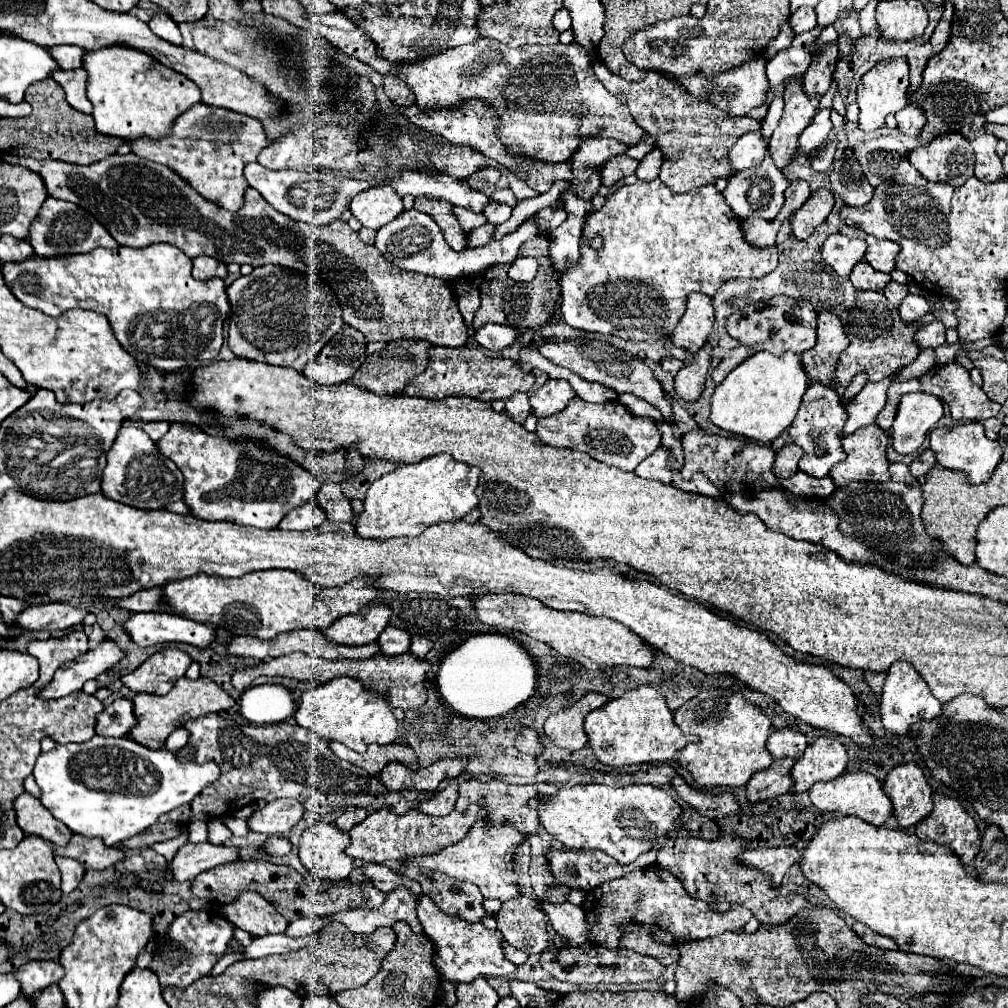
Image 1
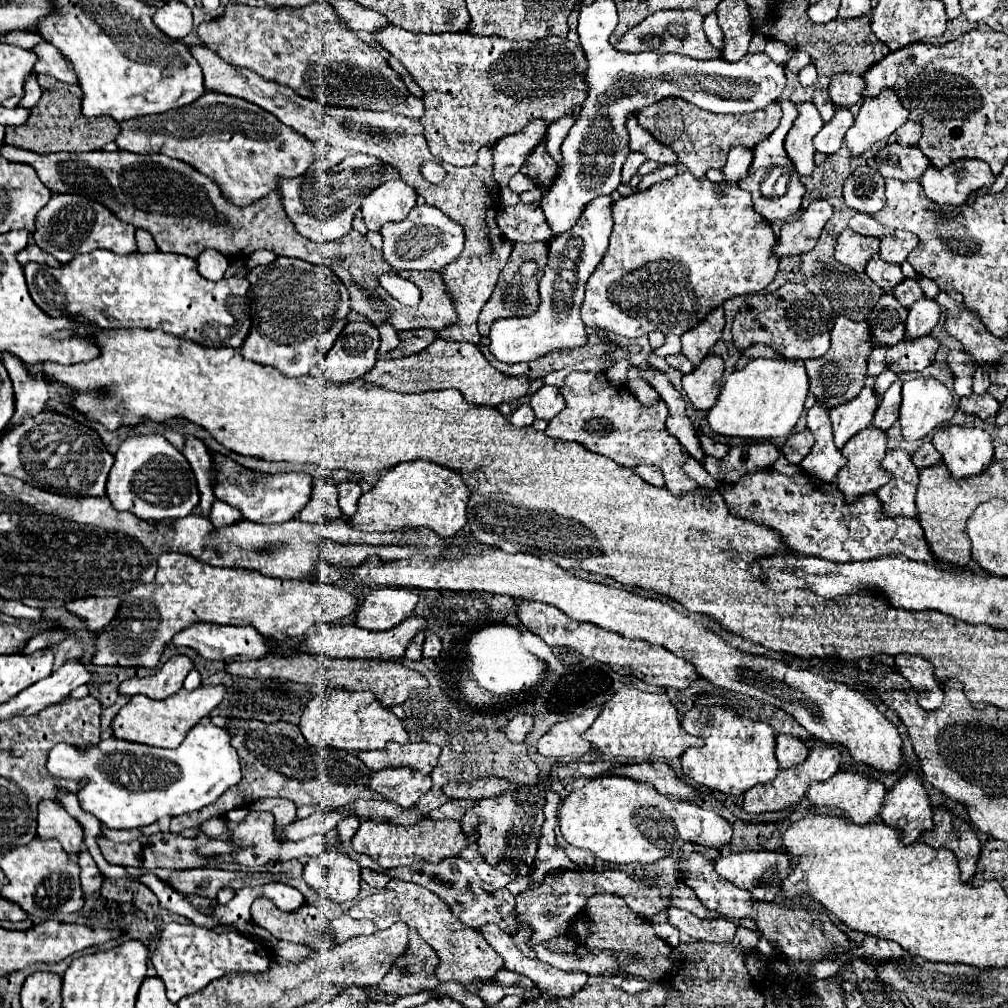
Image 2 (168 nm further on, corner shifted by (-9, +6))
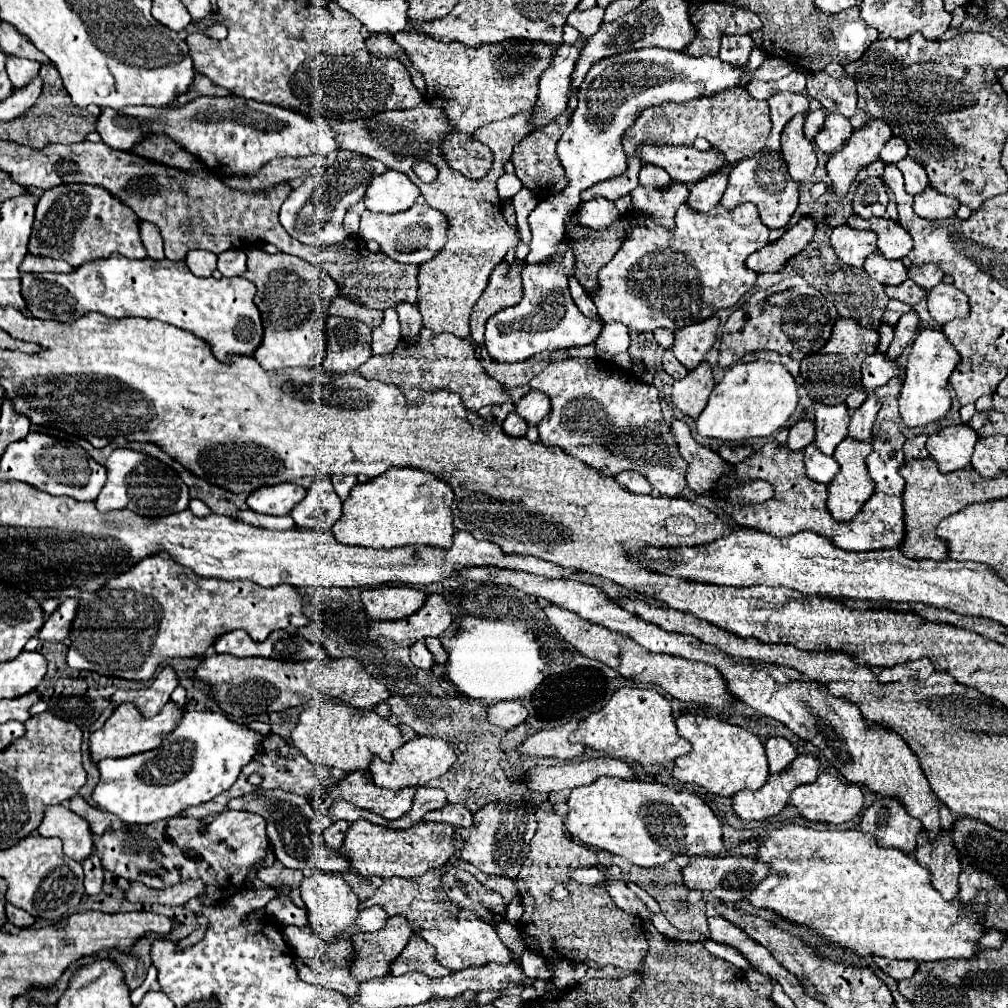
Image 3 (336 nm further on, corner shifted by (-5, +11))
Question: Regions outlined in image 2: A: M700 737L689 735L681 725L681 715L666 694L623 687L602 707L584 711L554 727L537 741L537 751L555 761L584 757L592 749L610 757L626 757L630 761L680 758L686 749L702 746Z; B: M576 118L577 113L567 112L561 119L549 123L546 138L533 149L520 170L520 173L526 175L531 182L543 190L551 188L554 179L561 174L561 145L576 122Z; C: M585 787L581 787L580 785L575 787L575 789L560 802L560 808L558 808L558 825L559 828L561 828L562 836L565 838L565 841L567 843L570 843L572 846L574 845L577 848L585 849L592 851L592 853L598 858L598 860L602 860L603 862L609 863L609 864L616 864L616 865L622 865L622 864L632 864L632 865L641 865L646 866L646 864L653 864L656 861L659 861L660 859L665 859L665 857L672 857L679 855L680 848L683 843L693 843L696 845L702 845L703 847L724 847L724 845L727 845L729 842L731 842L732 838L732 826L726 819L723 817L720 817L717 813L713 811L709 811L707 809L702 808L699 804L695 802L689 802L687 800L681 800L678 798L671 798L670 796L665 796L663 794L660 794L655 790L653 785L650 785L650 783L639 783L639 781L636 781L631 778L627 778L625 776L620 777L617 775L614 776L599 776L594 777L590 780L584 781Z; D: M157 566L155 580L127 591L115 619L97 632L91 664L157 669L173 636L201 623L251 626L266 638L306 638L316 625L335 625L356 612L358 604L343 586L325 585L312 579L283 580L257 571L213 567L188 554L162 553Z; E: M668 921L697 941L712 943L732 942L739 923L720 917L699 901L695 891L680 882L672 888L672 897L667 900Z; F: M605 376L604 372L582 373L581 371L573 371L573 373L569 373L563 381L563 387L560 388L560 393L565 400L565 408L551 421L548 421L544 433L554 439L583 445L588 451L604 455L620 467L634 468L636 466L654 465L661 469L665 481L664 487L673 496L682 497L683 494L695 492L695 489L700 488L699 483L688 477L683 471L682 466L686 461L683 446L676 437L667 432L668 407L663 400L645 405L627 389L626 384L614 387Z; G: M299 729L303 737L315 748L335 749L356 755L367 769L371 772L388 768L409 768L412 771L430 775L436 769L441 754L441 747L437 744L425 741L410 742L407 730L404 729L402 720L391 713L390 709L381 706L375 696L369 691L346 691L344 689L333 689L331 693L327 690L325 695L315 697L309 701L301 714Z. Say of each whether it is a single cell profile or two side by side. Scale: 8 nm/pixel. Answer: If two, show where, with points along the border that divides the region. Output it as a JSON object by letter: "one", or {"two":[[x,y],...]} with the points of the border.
{"A":{"two":[[602,707],[591,724],[582,733],[582,736],[593,748]]},"B":{"two":[[546,138],[545,148],[557,164],[557,174]]},"C":"one","D":"one","E":{"two":[[669,906],[672,905],[687,910],[702,919],[719,916]]},"F":"one","G":{"two":[[409,742],[401,744],[391,741],[383,749],[361,750],[355,754]]}}

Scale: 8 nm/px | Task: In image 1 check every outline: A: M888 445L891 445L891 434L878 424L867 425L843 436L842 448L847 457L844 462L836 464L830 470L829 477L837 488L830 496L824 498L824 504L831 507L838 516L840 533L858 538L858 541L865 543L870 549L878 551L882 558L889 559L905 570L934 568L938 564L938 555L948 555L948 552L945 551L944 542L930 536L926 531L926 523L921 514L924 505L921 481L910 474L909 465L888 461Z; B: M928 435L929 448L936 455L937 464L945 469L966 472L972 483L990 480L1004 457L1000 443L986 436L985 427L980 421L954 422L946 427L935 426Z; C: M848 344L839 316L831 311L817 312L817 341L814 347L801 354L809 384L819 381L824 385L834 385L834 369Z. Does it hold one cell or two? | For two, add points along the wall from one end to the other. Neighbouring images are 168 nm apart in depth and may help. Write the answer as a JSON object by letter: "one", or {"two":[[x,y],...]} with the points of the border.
{"A":{"two":[[891,463],[887,467],[890,476],[887,481],[850,481],[837,488]]},"B":"one","C":"one"}

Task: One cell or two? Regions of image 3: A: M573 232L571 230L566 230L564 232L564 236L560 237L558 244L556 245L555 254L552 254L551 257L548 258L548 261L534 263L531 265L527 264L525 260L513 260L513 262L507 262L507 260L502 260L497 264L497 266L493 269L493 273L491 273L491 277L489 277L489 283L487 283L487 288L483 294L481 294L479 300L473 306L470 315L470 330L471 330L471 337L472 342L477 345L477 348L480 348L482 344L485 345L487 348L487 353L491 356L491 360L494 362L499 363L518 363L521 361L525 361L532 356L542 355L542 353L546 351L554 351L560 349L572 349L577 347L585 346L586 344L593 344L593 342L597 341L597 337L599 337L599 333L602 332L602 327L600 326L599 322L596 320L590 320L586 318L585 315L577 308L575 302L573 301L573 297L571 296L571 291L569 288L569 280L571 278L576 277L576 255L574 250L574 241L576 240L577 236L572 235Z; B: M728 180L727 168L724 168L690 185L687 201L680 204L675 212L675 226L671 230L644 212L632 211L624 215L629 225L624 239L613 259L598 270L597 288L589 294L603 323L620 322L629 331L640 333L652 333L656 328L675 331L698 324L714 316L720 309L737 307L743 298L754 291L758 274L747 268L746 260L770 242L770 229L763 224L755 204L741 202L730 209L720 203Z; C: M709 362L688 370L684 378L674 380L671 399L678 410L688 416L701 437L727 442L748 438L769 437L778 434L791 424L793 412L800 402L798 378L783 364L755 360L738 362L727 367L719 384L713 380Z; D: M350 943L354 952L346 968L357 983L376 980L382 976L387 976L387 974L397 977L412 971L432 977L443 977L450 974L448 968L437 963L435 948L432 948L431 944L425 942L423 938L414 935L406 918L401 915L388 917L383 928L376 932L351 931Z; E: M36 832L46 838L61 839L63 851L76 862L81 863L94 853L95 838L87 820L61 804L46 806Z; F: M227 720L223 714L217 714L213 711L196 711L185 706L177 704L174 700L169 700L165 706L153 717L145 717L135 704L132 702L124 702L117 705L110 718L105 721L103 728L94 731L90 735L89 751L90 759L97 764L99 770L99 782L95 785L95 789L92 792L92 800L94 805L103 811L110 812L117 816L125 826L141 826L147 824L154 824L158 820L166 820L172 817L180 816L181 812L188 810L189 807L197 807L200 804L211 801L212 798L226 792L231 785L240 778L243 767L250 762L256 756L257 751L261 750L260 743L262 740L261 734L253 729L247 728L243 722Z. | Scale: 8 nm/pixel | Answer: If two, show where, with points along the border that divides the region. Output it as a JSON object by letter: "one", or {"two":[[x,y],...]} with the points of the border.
{"A":{"two":[[528,265],[520,272],[522,298],[512,306],[499,309],[485,323],[484,343]]},"B":{"two":[[685,201],[701,212],[707,211],[717,203],[720,203]]},"C":{"two":[[716,384],[710,391],[706,404],[692,421]]},"D":{"two":[[413,934],[390,964],[390,973]]},"E":"one","F":{"two":[[185,707],[181,718],[157,747],[131,755],[119,757],[104,756],[96,763]]}}

